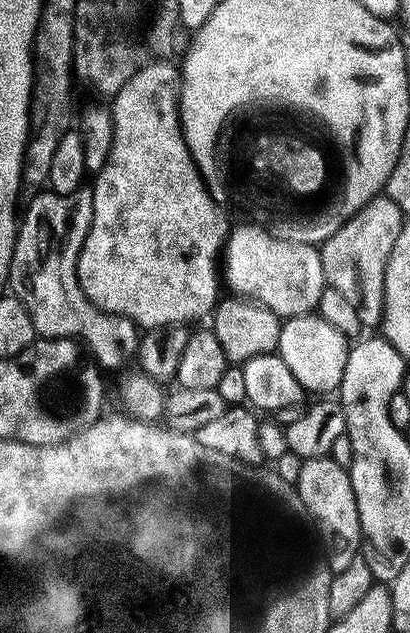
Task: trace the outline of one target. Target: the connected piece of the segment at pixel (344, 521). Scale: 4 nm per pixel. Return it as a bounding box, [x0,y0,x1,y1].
[294,456,362,573]

